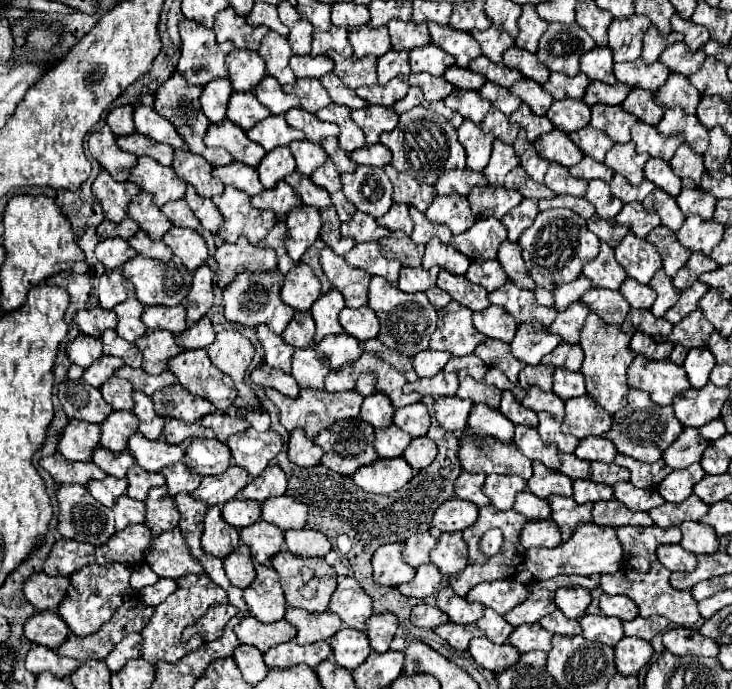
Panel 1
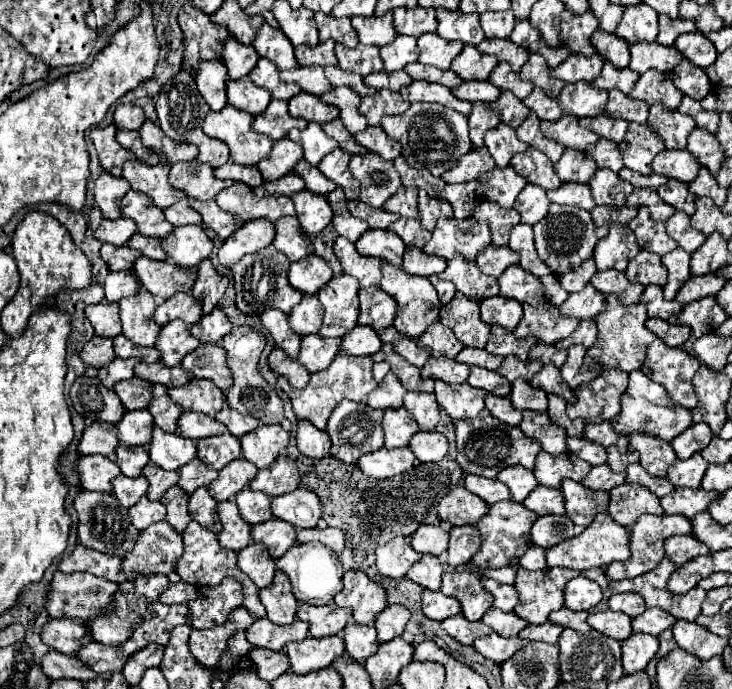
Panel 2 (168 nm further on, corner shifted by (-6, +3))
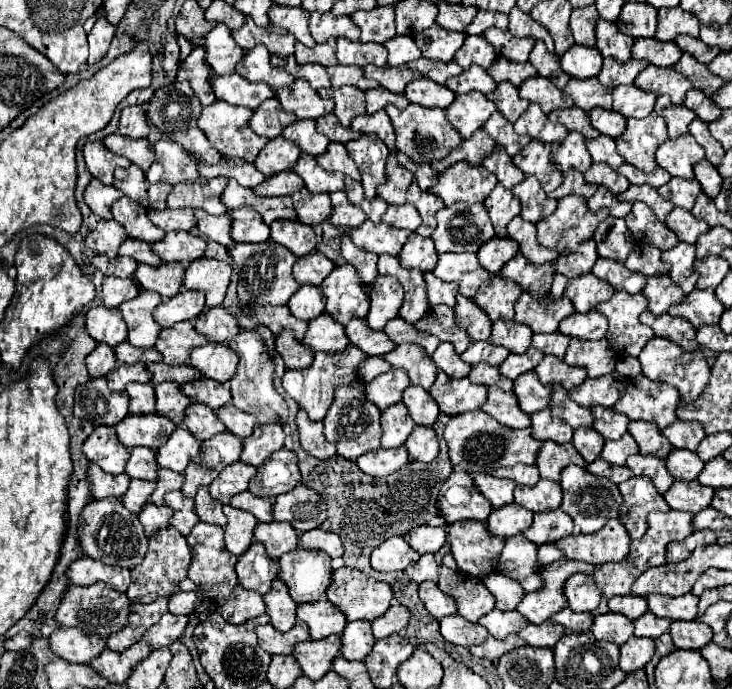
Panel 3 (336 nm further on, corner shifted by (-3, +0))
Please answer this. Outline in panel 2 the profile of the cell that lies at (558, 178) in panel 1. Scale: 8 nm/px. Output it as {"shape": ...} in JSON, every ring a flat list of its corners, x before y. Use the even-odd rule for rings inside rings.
{"shape":[[567,148,561,160,555,164,555,172,561,178,561,182,589,182,595,170,597,164,593,164,589,156,581,156,581,152,573,152,573,148]]}

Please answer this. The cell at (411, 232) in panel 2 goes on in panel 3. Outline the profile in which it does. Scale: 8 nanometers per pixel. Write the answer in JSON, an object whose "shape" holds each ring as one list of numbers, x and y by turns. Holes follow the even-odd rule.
{"shape":[[406,203,402,207,388,207,382,221,388,225,394,225,398,229,408,229,408,231,416,231,422,223,418,211,410,203]]}

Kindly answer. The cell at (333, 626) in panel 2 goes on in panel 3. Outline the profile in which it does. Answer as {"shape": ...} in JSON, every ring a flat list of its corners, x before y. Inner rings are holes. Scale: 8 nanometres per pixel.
{"shape":[[326,597,314,603,298,607,298,619,310,629,310,639,322,639,328,635,340,635,346,627,346,615,334,607]]}

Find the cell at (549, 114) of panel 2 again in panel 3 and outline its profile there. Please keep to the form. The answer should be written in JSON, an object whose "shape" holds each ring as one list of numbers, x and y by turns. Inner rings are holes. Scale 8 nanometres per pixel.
{"shape":[[534,77,534,79,528,79,526,83,522,83,520,97,528,99,530,103,540,105,544,113,572,105,570,97,564,97,562,91,558,91,548,79,542,79,542,77]]}

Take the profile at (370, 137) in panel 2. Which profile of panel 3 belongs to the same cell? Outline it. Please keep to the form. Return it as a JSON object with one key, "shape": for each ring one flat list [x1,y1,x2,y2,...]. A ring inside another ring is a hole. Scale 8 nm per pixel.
{"shape":[[378,111,376,115,360,115,358,119,354,119,352,123,352,131,358,131,358,133,376,133,386,145,388,149,394,149,396,143,396,135,394,135,394,127,386,115,386,111]]}

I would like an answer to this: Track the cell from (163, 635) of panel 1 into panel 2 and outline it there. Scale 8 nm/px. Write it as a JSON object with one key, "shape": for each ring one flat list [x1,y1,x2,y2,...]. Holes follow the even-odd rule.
{"shape":[[225,578,219,586,213,588,201,588,197,600,189,604,193,628,209,628,211,624,219,626,241,604,243,586,233,578]]}

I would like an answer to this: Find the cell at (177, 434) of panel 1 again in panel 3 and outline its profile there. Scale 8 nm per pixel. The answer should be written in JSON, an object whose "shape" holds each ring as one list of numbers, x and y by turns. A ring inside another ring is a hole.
{"shape":[[192,403,184,411,184,421,182,423,200,441,210,439,210,437,226,431,226,427,218,421,216,413,208,405,204,405,204,403]]}

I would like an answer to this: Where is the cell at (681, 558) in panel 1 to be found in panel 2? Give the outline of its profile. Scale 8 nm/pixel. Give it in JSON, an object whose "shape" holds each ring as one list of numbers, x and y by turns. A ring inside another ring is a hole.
{"shape":[[677,534,665,540,665,552,671,562,675,562,677,566,683,566,687,560,699,554,709,554,709,548,691,534]]}

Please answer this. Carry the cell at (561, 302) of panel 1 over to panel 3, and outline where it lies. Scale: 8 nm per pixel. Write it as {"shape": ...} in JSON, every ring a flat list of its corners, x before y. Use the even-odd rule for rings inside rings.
{"shape":[[590,239,590,241,582,243,582,247,578,247,576,253,560,255,554,261,554,267,556,267,556,273,564,275,566,279,576,279,576,277,580,277,584,273,590,273,596,259,598,259,598,253,596,253,594,241]]}

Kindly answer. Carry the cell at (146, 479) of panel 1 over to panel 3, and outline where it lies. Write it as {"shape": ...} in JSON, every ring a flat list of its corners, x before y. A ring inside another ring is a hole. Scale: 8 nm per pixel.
{"shape":[[158,469,158,481,156,481,156,489,150,497,150,501,154,501,156,505,164,505,164,495,168,491,176,491,180,489,184,483,184,477,176,471,168,471,168,469]]}

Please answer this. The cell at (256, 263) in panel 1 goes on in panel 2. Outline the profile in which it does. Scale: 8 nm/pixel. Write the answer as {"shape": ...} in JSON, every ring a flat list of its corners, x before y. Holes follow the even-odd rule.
{"shape":[[249,220,233,236,229,236,219,248,219,262,233,266,245,254,259,252,273,244,275,226,269,220]]}

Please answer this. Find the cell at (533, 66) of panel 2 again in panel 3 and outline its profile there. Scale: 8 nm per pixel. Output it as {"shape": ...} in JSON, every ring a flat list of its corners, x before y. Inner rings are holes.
{"shape":[[536,43,536,45,534,45,534,49,530,51,530,59,528,59,528,61,536,67,538,75,550,79,558,89,564,89,564,85,566,85,568,79,570,79,564,71,560,71,560,67,558,67,558,57,556,57,556,55,550,55,550,53,546,51,546,45,544,45,544,43]]}

